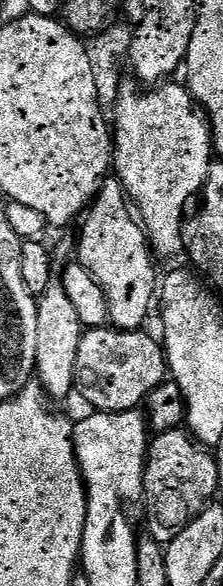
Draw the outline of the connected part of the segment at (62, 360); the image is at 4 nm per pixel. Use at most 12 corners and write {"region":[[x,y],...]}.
{"region":[[54,275],[34,320],[36,377],[49,397],[75,388],[84,334]]}

